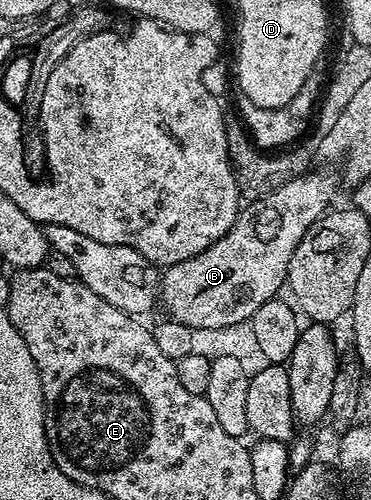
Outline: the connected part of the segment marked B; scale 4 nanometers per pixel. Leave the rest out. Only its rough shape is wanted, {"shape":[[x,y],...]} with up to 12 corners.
{"shape":[[335,179],[250,200],[225,237],[166,268],[157,299],[196,333],[284,290]]}

